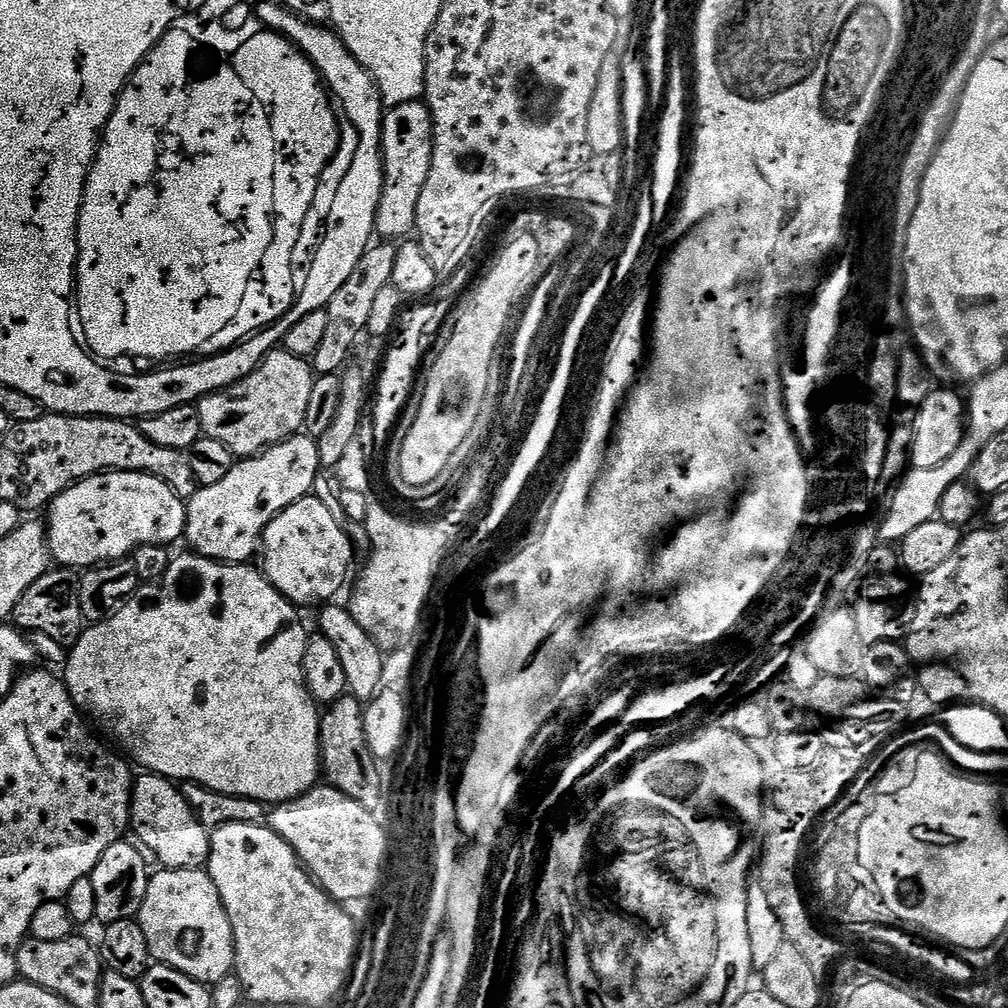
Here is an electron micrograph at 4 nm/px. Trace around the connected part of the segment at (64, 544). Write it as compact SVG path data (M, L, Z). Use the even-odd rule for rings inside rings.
M102 472L98 476L91 476L85 480L79 480L77 484L71 484L66 490L62 490L62 494L58 494L53 498L52 503L47 505L48 520L46 519L46 539L48 541L48 551L51 559L55 561L59 567L69 570L91 570L97 566L107 566L113 562L123 561L125 558L131 557L135 548L140 548L144 544L162 544L172 546L172 543L183 537L184 526L186 524L186 514L188 509L185 501L174 494L174 490L170 490L170 486L166 482L162 482L157 476L151 476L145 472Z

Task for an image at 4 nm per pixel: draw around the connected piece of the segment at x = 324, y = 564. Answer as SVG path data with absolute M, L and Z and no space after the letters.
M316 494L303 496L268 523L262 537L262 556L263 552L265 579L297 606L331 601L343 586L352 564L351 538L340 529L335 514Z

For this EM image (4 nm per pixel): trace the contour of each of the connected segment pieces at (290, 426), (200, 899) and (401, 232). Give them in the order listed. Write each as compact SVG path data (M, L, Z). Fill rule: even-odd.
M283 346L277 347L267 352L264 359L260 361L260 365L243 380L239 380L237 384L231 384L221 392L211 392L209 396L199 400L200 431L207 439L222 442L222 446L231 450L233 457L258 456L264 449L290 439L303 429L306 410L310 410L310 394L314 394L317 379L317 373L305 357L290 354Z
M170 868L160 870L157 876L155 873L148 881L138 923L146 934L148 955L155 963L170 966L205 986L233 975L236 951L230 918L207 871Z
M411 100L391 105L383 113L380 124L380 151L384 162L384 185L376 211L375 235L396 242L415 229L418 198L422 198L422 186L426 186L430 174L432 115L427 104Z

